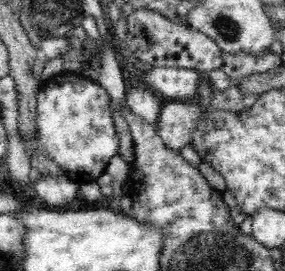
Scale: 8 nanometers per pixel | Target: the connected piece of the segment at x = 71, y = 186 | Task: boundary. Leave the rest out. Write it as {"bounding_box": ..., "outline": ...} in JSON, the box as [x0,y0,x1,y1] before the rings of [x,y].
{"bounding_box":[35,173,81,209],"outline":[[[65,173],[43,175],[35,183],[35,191],[37,191],[37,197],[45,201],[49,207],[63,209],[65,205],[75,201],[75,197],[81,193],[81,185],[73,183]]]}

